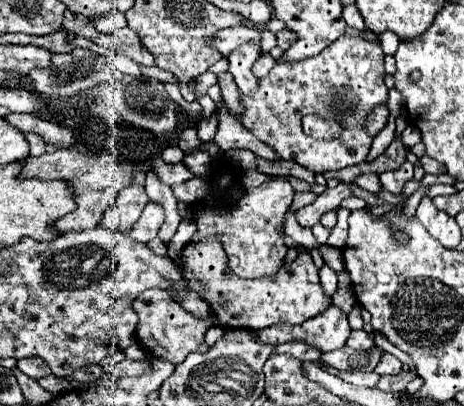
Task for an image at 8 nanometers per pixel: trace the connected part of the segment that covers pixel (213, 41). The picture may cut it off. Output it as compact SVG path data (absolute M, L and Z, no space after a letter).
M237 25L237 27L227 27L217 31L215 35L209 37L209 45L213 49L217 49L221 55L229 55L233 49L237 49L237 45L241 45L241 41L261 41L261 35L257 29L253 27L245 27L245 25Z

